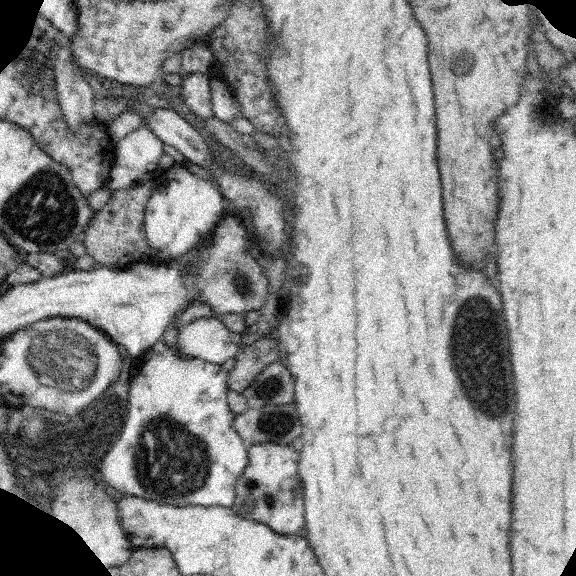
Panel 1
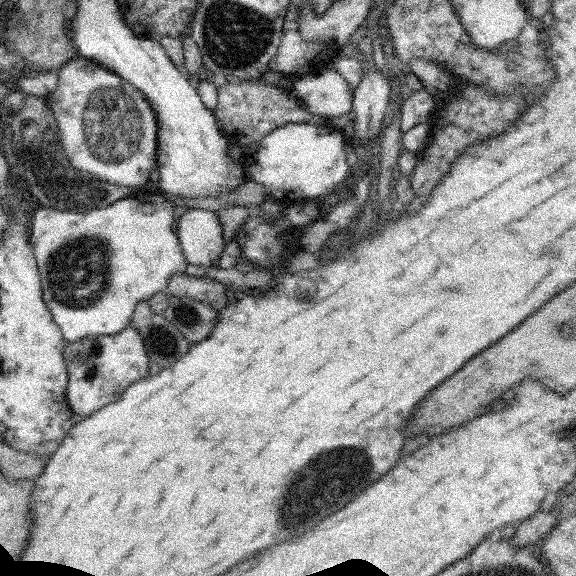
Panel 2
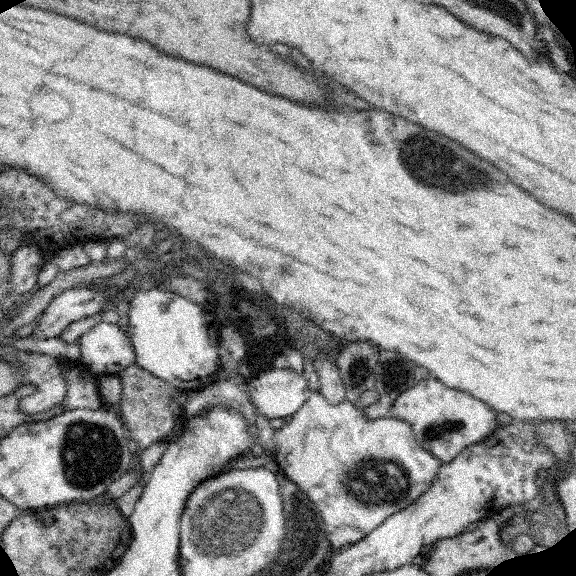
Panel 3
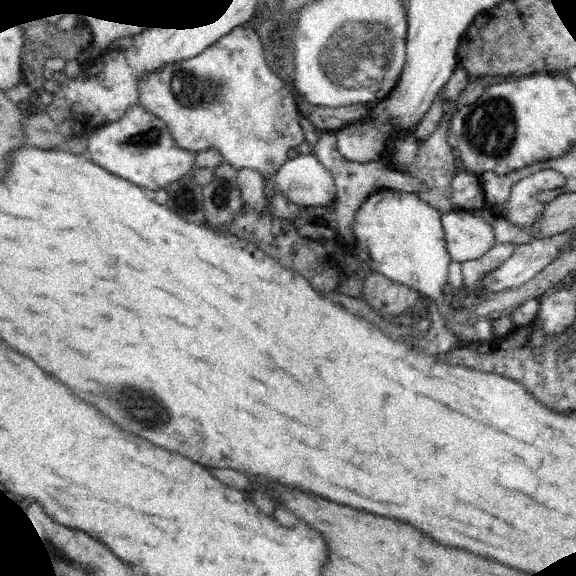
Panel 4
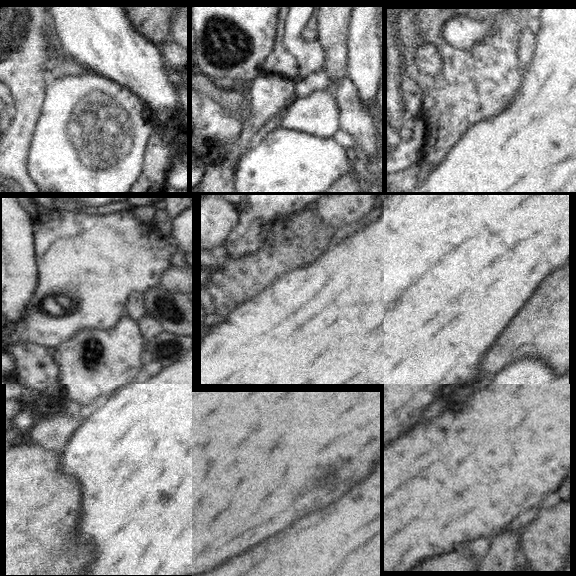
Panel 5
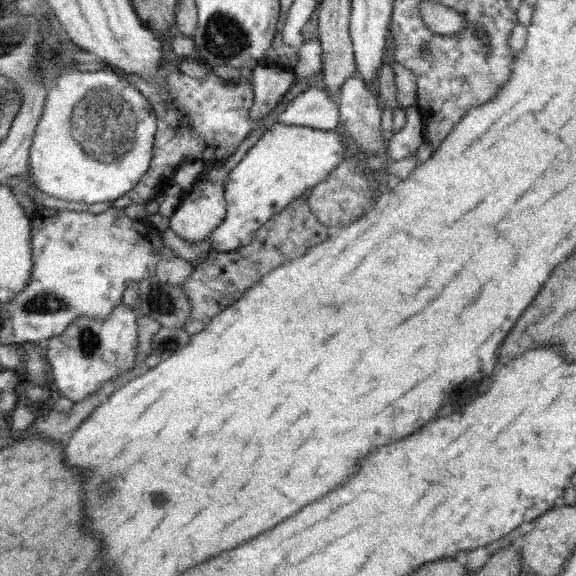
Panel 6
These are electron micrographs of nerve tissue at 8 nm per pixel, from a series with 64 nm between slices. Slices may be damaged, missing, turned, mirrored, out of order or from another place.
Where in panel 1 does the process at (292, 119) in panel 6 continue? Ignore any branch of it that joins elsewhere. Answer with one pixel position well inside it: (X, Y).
(137, 155)

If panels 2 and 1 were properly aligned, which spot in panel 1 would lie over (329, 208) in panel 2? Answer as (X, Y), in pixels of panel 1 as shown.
(238, 213)

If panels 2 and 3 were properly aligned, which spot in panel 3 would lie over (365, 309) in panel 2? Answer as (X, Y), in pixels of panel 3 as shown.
(271, 210)

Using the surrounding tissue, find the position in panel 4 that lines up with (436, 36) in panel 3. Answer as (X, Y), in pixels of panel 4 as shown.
(131, 535)

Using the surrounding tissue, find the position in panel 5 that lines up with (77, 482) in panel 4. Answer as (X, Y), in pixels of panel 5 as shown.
(367, 569)

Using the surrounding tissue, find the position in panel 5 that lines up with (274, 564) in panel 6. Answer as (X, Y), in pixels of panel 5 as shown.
(269, 571)

